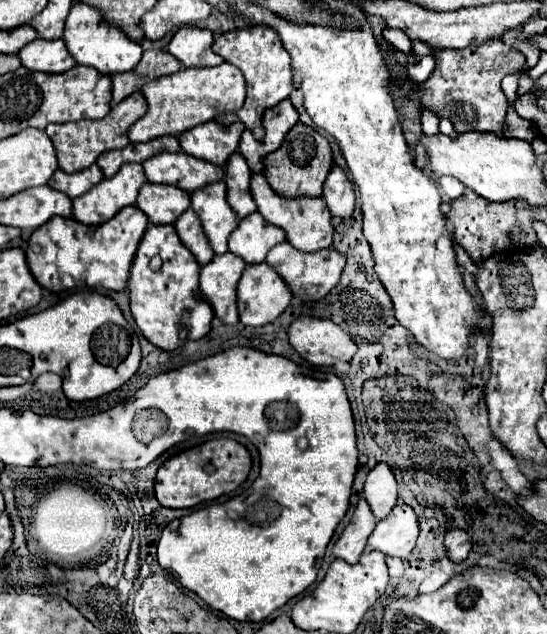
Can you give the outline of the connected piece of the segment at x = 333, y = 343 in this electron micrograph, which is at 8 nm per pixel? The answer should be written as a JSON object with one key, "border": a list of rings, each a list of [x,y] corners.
{"border":[[[300,316],[288,328],[288,340],[294,350],[314,366],[334,366],[338,360],[348,362],[358,346],[332,320]]]}

